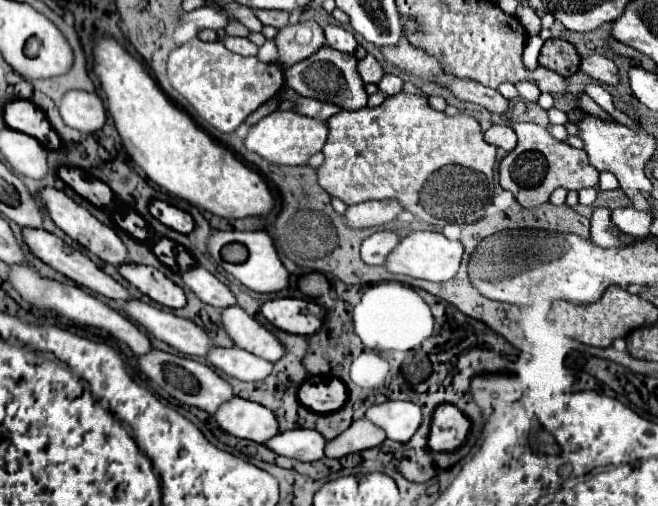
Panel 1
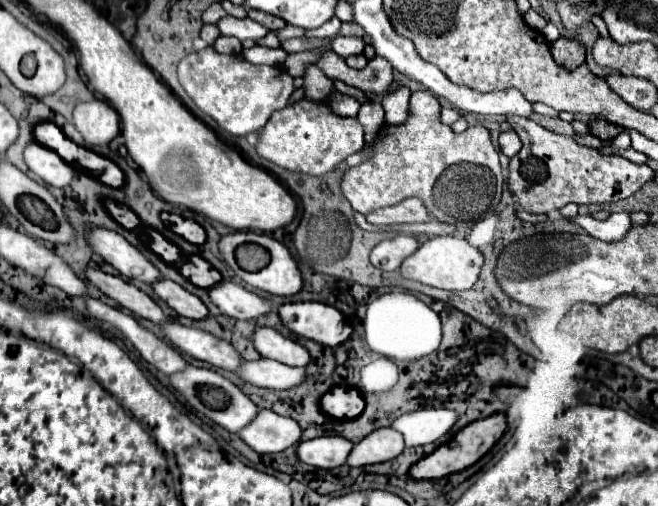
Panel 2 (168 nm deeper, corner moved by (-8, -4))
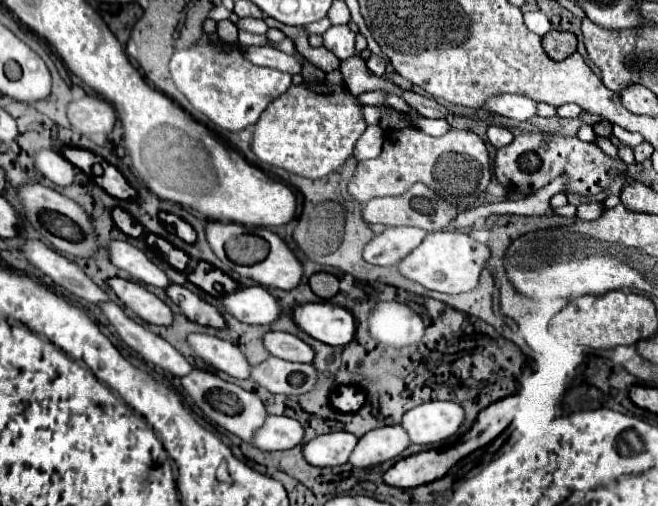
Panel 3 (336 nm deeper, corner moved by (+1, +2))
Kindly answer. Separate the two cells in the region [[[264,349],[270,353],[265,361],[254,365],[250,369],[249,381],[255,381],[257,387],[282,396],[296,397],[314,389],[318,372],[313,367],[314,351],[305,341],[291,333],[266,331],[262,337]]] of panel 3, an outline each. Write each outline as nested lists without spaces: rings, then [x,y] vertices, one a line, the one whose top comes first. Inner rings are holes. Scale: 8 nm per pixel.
[[[266,331],[262,337],[264,349],[270,356],[285,361],[312,364],[314,351],[305,341],[291,333]]]
[[[270,356],[250,369],[249,381],[282,396],[296,397],[314,389],[318,372],[313,364],[285,361]]]

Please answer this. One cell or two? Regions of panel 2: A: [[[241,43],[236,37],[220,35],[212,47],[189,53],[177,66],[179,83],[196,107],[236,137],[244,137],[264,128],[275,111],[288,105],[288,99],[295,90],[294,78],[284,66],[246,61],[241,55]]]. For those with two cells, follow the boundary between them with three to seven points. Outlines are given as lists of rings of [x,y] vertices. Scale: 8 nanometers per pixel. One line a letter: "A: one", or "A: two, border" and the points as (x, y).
A: two, border (212, 46), (217, 52), (223, 54), (240, 54)

